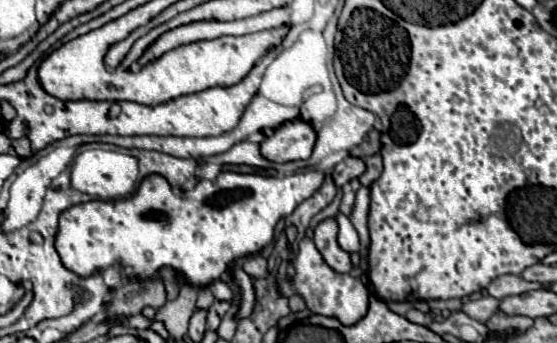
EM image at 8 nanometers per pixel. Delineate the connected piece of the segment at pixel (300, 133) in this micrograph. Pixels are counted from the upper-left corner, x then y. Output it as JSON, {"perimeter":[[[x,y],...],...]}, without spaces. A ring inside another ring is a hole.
{"perimeter":[[[293,119],[291,123],[283,123],[283,127],[277,127],[261,143],[261,155],[275,163],[309,159],[315,139],[317,133],[311,123],[303,119]]]}

